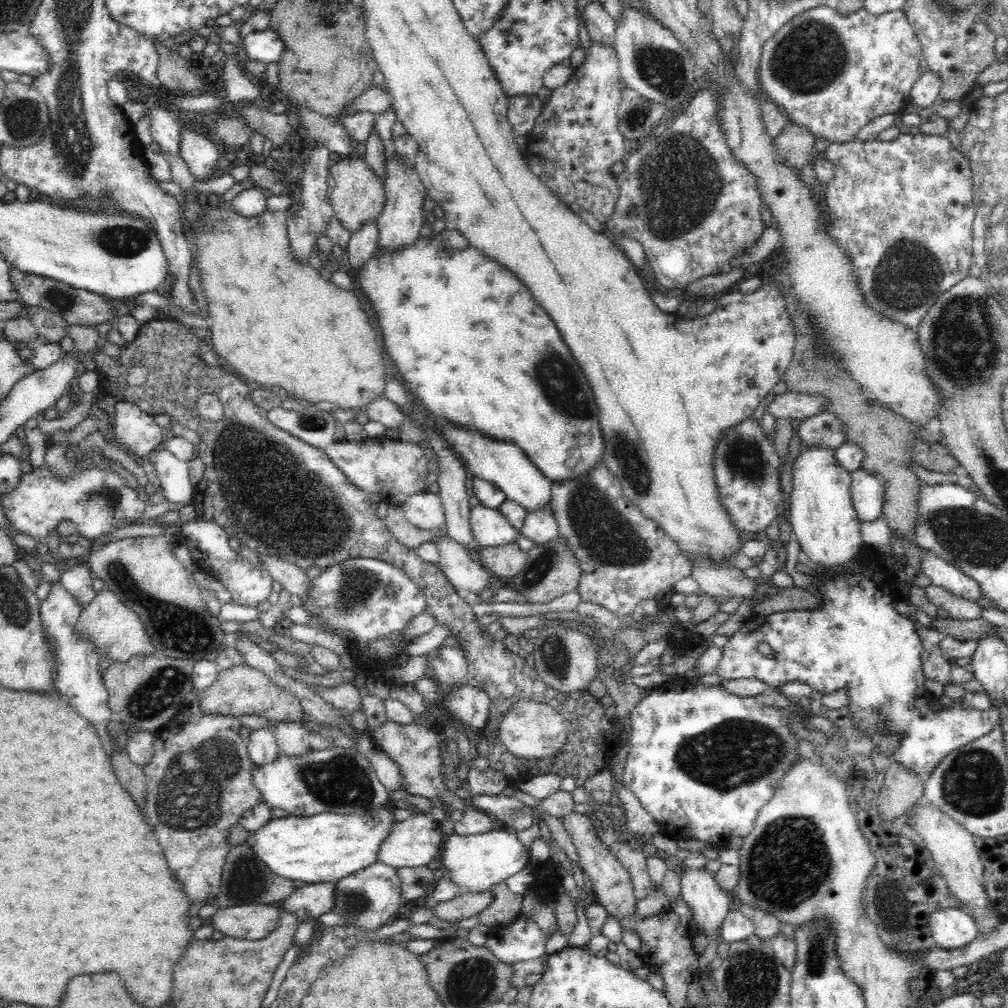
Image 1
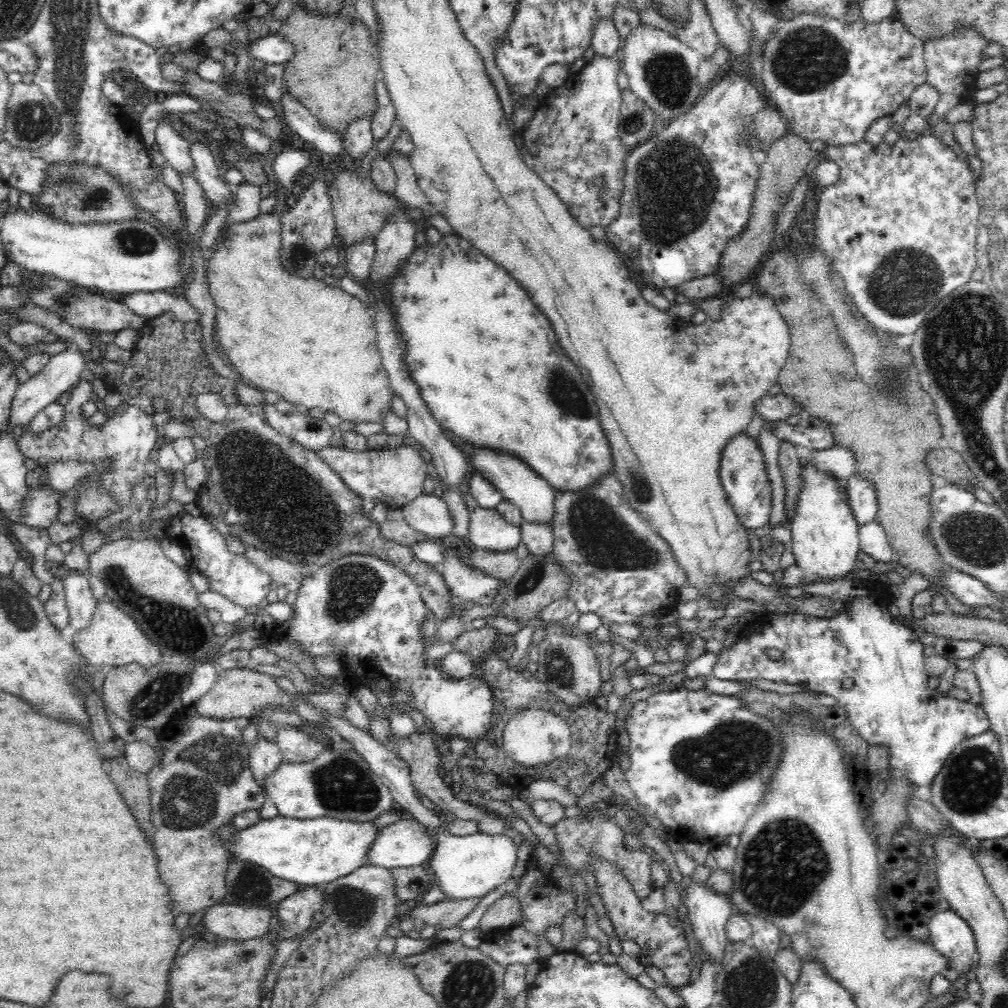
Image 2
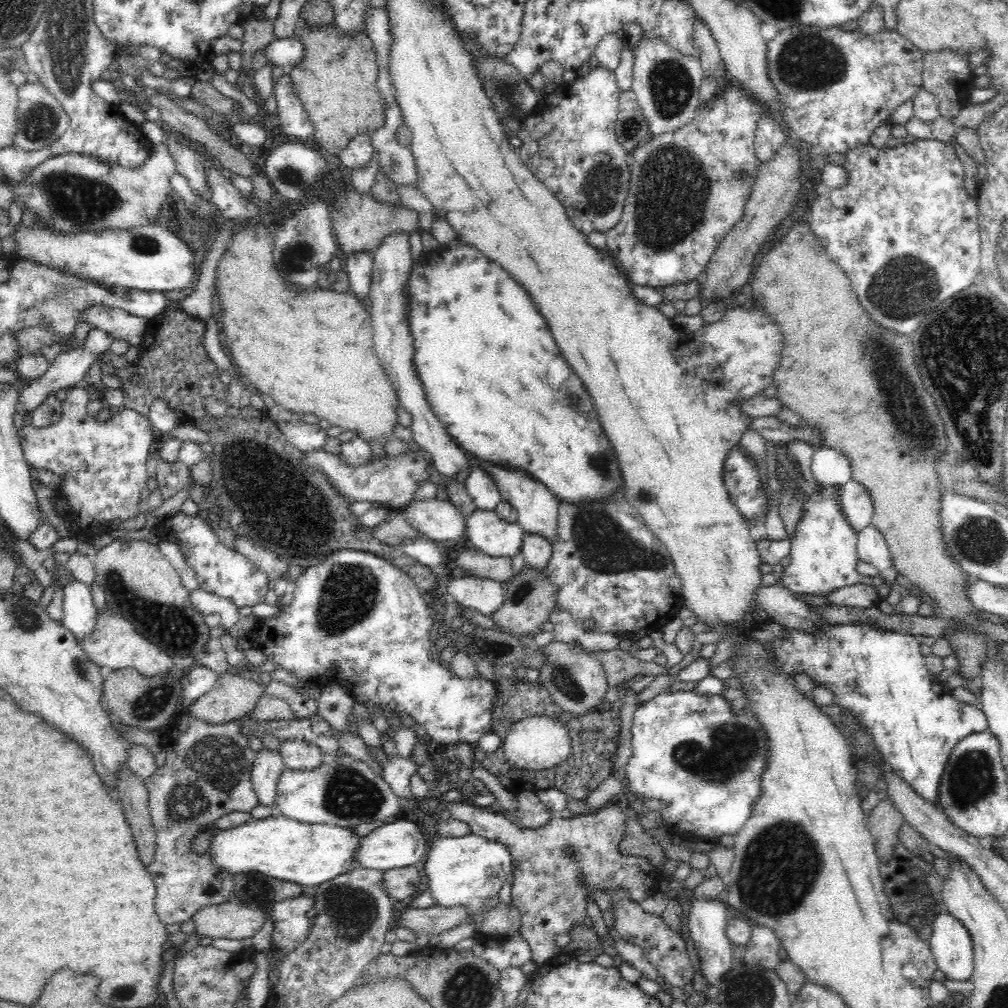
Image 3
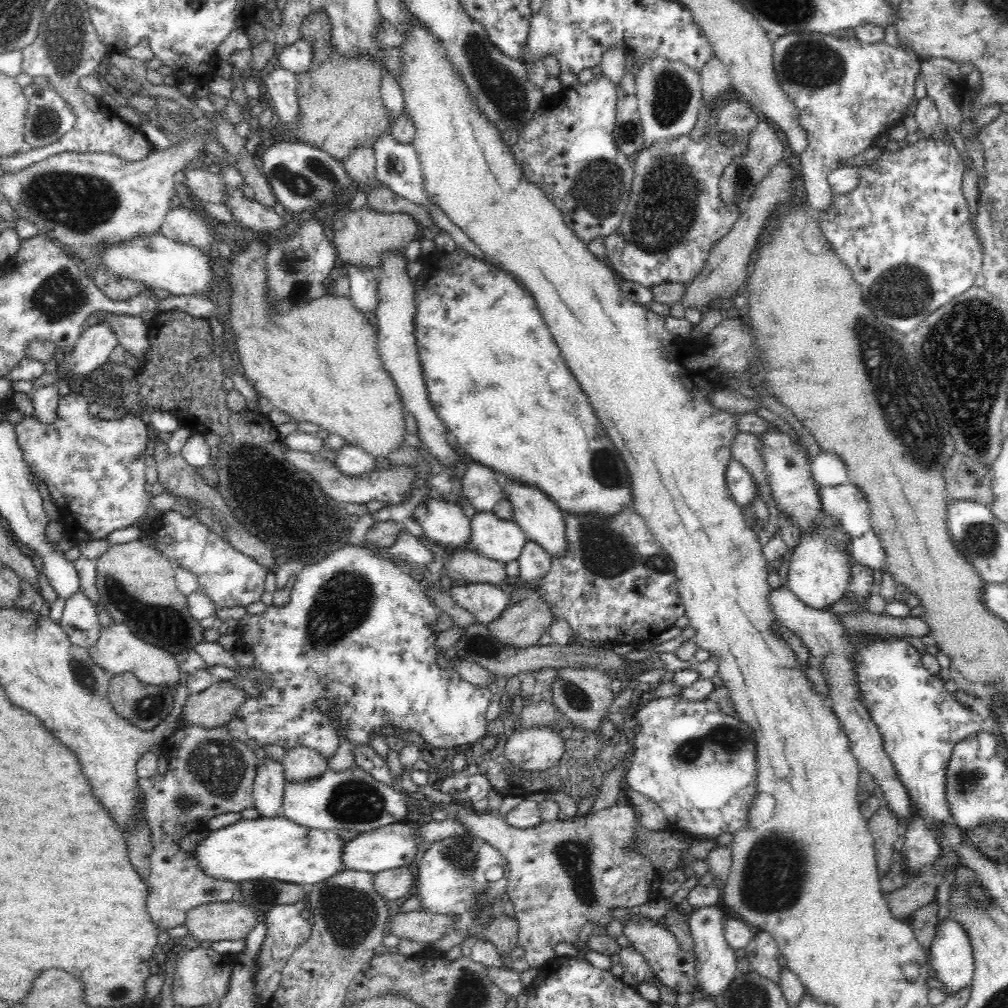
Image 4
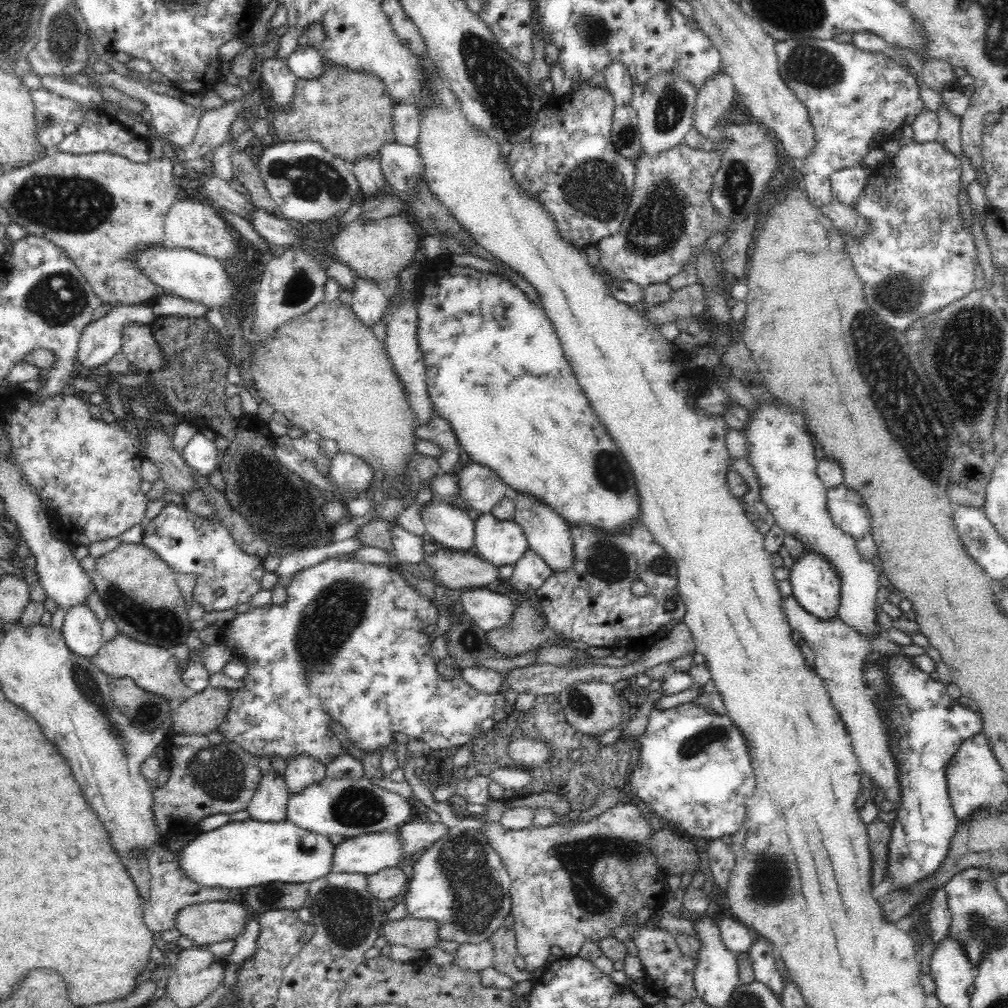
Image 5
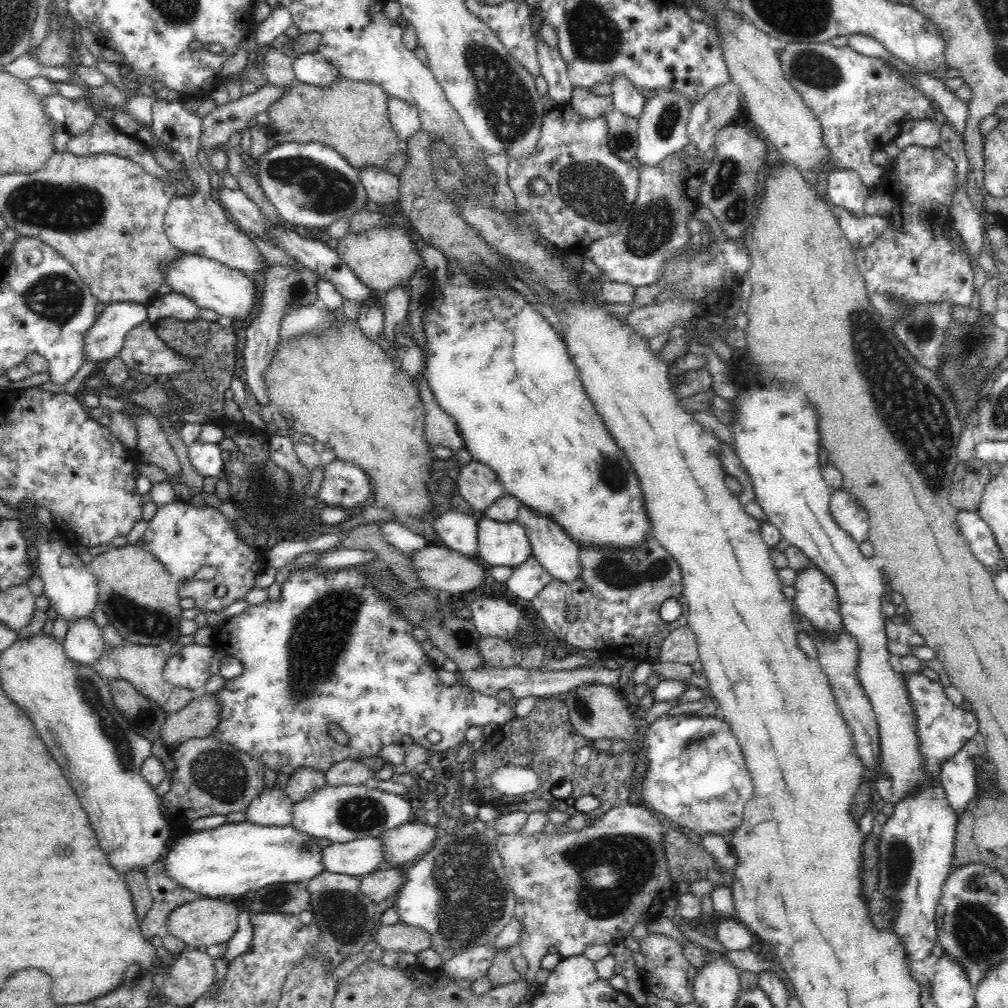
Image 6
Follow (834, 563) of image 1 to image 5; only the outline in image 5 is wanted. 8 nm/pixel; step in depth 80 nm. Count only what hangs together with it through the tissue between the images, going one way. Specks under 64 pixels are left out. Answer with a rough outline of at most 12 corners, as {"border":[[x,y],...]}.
{"border":[[818,553],[791,567],[793,598],[821,622],[839,618],[841,579]]}

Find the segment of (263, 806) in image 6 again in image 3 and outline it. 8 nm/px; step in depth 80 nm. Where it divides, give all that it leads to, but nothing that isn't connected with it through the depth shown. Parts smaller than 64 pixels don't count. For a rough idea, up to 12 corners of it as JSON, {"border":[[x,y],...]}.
{"border":[[278,751],[257,753],[251,781],[258,804],[281,815],[275,803],[285,766]]}

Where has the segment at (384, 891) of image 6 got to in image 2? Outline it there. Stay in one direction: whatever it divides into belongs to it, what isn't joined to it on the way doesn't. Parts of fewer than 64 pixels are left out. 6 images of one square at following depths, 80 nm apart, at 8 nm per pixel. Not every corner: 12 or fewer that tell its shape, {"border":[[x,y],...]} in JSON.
{"border":[[422,865],[392,868],[400,902],[415,899],[434,886]]}

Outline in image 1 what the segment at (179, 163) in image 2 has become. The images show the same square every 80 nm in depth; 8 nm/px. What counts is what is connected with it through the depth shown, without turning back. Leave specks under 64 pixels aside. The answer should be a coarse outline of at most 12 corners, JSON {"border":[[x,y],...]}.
{"border":[[165,108],[150,110],[150,131],[163,154],[182,158],[180,123]]}

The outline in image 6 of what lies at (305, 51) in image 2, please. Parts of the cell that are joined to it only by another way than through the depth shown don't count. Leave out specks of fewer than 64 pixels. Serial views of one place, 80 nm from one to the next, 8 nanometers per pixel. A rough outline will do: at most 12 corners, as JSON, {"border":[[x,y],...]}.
{"border":[[300,83],[267,110],[276,143],[358,170],[404,150],[376,83]]}

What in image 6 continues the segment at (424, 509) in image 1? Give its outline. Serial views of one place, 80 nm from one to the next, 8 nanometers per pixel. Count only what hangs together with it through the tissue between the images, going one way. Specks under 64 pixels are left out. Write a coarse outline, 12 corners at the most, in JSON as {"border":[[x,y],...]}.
{"border":[[451,508],[433,525],[441,545],[479,561],[478,525]]}

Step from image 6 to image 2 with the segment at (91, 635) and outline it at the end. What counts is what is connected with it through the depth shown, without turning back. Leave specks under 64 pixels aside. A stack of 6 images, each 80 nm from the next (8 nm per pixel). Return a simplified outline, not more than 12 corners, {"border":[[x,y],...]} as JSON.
{"border":[[68,571],[63,580],[68,624],[84,630],[97,601],[89,580]]}

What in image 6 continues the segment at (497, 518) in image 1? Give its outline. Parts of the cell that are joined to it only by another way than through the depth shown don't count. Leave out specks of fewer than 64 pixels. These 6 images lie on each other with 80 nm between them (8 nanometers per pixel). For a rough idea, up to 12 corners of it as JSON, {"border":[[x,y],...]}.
{"border":[[484,516],[477,525],[479,560],[516,568],[533,556],[518,521]]}

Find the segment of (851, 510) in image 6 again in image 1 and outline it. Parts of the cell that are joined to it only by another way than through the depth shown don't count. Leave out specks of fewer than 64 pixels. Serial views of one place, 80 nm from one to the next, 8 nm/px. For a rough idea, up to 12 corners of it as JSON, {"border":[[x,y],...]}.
{"border":[[860,468],[850,473],[860,522],[882,514],[884,485]]}

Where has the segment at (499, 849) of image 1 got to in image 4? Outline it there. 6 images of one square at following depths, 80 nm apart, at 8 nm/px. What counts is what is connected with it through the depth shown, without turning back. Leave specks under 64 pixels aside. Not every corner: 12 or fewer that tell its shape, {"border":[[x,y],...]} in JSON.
{"border":[[469,829],[418,864],[416,911],[484,939],[504,914],[509,871]]}

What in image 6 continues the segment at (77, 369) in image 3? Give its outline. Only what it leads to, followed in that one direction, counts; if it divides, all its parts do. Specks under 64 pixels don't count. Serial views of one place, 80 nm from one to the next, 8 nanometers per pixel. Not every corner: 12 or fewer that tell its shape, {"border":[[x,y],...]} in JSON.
{"border":[[112,302],[84,337],[85,360],[119,356],[147,319],[140,303]]}

